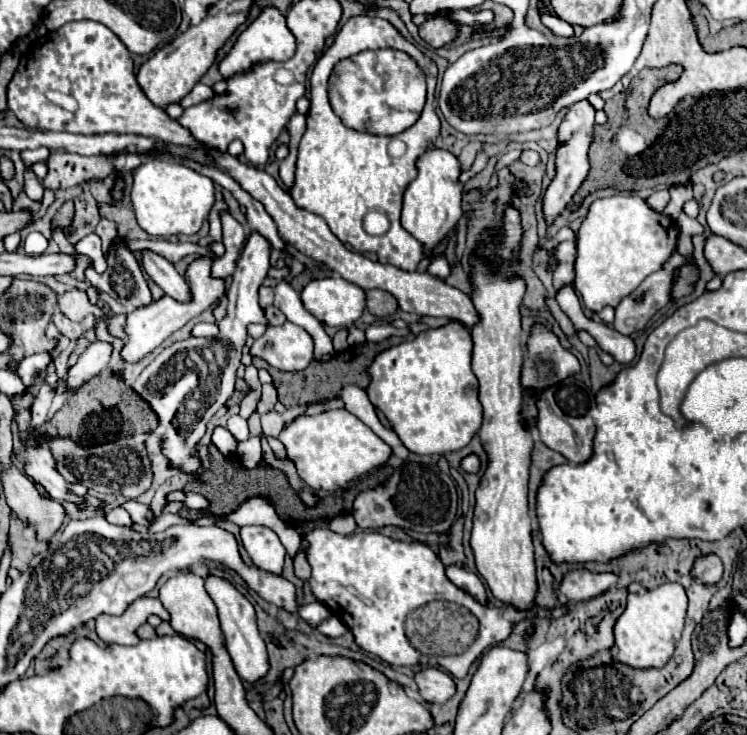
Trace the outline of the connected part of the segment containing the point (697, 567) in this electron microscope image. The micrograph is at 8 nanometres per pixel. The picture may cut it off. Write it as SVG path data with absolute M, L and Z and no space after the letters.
M716 554L698 556L692 570L690 570L690 576L704 586L716 586L722 580L722 574L724 574L722 560Z

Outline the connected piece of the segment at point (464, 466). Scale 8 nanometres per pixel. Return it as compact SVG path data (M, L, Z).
M468 454L468 456L464 456L462 460L460 460L460 470L464 472L464 474L476 474L478 470L480 470L480 458L478 458L478 454Z

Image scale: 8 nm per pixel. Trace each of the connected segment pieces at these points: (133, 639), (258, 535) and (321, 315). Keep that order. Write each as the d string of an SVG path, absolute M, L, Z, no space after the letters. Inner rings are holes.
M142 596L134 600L122 616L98 616L96 634L106 644L126 644L134 646L140 642L136 630L146 622L150 614L158 614L162 620L168 620L168 612L156 598Z
M242 526L240 538L258 568L268 570L272 574L282 572L286 550L274 530L270 530L268 526Z
M320 278L304 286L302 304L326 326L352 326L366 308L366 292L354 284L340 284L340 278Z

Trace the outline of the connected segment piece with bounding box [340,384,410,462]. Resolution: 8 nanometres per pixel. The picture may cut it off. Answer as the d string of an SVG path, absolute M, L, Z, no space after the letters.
M348 384L348 386L342 388L342 396L340 396L340 398L342 398L346 410L352 412L354 416L358 416L358 418L360 418L366 426L370 426L384 442L388 442L388 444L392 446L394 454L396 454L398 458L402 458L402 462L408 460L410 452L400 444L400 440L398 440L398 436L396 436L394 432L390 432L386 426L382 426L382 422L378 420L378 416L376 416L376 412L374 412L374 406L370 404L370 400L368 400L368 396L366 396L366 392L364 392L362 388L358 388L358 386L354 386L354 384Z

